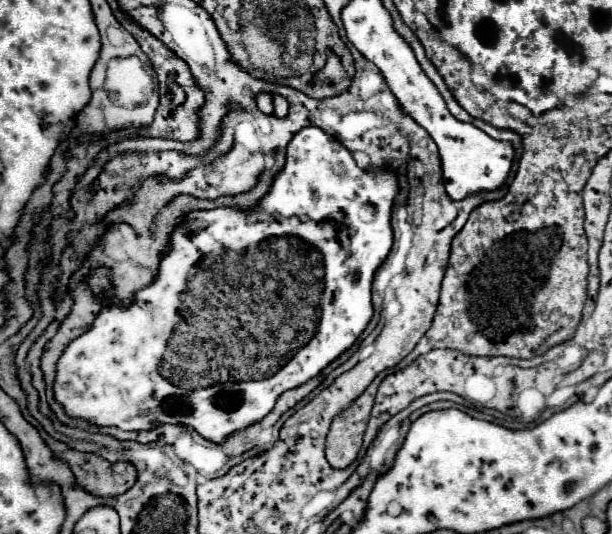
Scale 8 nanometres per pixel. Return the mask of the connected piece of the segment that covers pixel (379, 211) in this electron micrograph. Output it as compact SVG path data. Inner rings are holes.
M304 127L290 141L288 153L286 153L286 165L274 179L268 197L264 197L256 209L238 211L238 209L220 207L212 211L190 213L184 225L180 225L174 231L172 249L162 255L158 279L150 287L144 287L136 293L134 297L136 309L134 305L120 307L112 303L112 307L106 307L96 317L90 331L86 331L66 347L64 355L56 365L58 369L56 385L54 385L56 399L64 405L70 417L82 417L100 427L116 425L126 431L146 431L160 423L182 423L182 425L194 427L204 439L214 443L222 443L230 433L260 421L264 415L272 411L276 399L286 389L298 387L308 379L316 377L328 363L332 363L340 353L352 347L352 343L358 339L358 335L372 319L372 293L370 293L372 277L392 249L390 215L392 215L392 205L396 195L398 195L398 181L394 171L388 171L388 169L362 171L354 163L350 151L342 147L338 139L330 137L318 127ZM338 209L344 213L348 239L350 239L348 249L340 245L338 233L326 221L328 213L334 213ZM266 239L270 239L270 251L274 251L274 279L282 283L282 291L286 291L286 295L306 295L302 303L306 303L306 311L314 315L314 331L318 329L316 335L310 335L310 339L306 339L308 345L302 347L302 351L298 351L298 355L294 355L294 359L290 359L286 367L282 367L268 379L216 383L204 389L184 389L184 387L172 385L168 379L160 375L158 369L166 353L166 341L170 339L174 325L178 325L182 319L180 311L182 311L186 279L190 279L190 275L198 271L198 263L206 255L220 255L224 249L248 251L252 247L258 247ZM310 255L314 255L314 263L318 263L318 267L310 263ZM322 259L326 259L326 275L324 275Z

